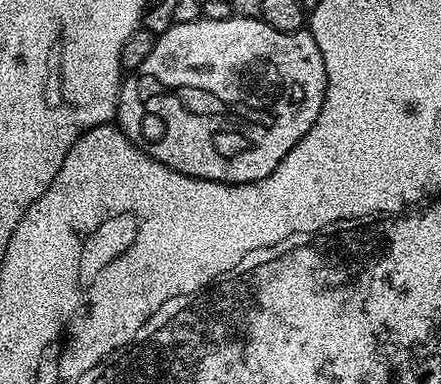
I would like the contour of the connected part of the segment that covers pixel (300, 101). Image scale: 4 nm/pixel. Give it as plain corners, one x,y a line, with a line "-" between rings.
199,18
190,24
174,23
161,35
157,36
147,61
139,65
139,69
128,72
124,76
121,85
121,96
117,98
116,122
119,124
125,136
130,139
140,151
145,151
163,165
167,165
172,171
178,171
184,175
190,175
193,179
206,179
216,183
250,183
267,177
307,137
311,125
319,117
319,109
323,109
325,90
327,89
327,69
323,65
323,53
319,53
319,45
315,45
315,37
308,29
283,33
279,29
271,29
260,18
241,19
232,18
227,21
211,21
207,18

